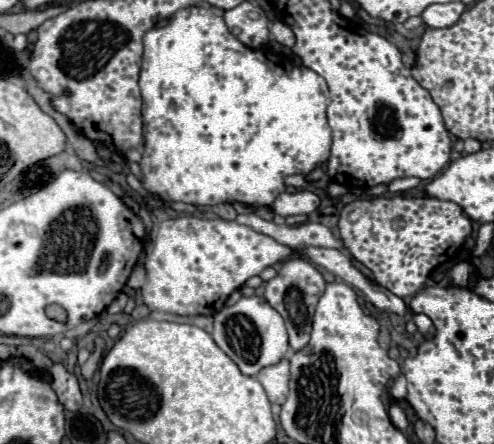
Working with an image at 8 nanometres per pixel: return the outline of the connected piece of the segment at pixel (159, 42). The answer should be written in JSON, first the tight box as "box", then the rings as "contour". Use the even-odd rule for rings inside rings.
{"box":[140,8,332,212],"contour":[[[182,8],[166,26],[144,34],[140,92],[144,102],[142,186],[148,194],[164,200],[144,200],[148,212],[170,202],[196,206],[222,202],[240,202],[250,208],[270,206],[286,190],[286,176],[306,176],[330,156],[332,130],[326,122],[330,98],[324,78],[306,66],[295,66],[283,55],[270,54],[266,48],[246,48],[230,34],[226,22],[208,8]]]}

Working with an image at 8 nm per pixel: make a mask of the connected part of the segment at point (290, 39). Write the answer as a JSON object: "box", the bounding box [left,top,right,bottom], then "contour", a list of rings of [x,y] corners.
{"box":[270,20,294,46],"contour":[[[276,20],[272,26],[270,26],[270,32],[272,32],[272,38],[284,46],[294,46],[294,32],[280,20]]]}

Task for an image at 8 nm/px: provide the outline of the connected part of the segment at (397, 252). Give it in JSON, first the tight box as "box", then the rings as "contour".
{"box":[338,195,472,298],"contour":[[[401,195],[392,196],[391,198],[379,197],[360,197],[342,208],[340,220],[338,220],[338,230],[342,236],[344,246],[348,248],[350,256],[366,266],[374,280],[390,290],[392,294],[406,298],[414,296],[430,276],[432,268],[440,264],[440,258],[448,252],[448,248],[456,244],[464,244],[466,238],[472,236],[472,220],[464,214],[464,210],[454,204],[454,202],[442,202],[436,198],[414,197],[408,198]]]}

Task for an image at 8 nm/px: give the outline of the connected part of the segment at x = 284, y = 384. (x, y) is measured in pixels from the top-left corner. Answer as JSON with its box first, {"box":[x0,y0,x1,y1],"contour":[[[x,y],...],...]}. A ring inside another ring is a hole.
{"box":[256,360,288,404],"contour":[[[282,360],[280,364],[262,368],[258,372],[256,380],[264,386],[272,404],[284,404],[288,396],[288,374],[288,360]]]}

